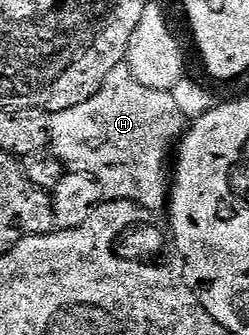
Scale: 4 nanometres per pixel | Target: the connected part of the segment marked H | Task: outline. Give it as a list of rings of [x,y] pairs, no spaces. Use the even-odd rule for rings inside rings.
[[[124,63],[118,65],[107,76],[97,95],[93,95],[77,107],[69,107],[60,113],[50,114],[49,149],[63,164],[64,170],[89,175],[110,200],[136,201],[147,210],[148,214],[155,215],[155,212],[169,201],[169,173],[168,170],[167,173],[163,170],[167,148],[170,147],[171,140],[173,145],[184,129],[184,115],[174,103],[170,92],[137,83],[130,67]]]

